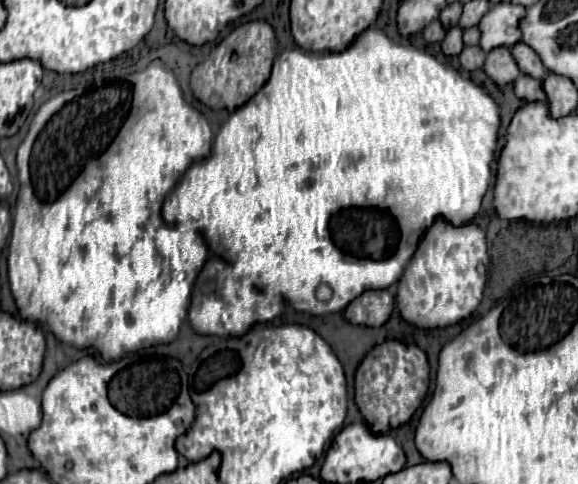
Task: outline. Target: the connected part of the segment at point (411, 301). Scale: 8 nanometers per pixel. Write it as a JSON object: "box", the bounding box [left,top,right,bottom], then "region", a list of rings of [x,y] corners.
{"box":[397,219,487,329],"region":[[[437,219],[427,229],[399,281],[397,307],[401,317],[421,329],[447,327],[469,317],[483,297],[487,277],[479,271],[479,265],[487,263],[487,239],[475,223],[455,227],[443,219]]]}

